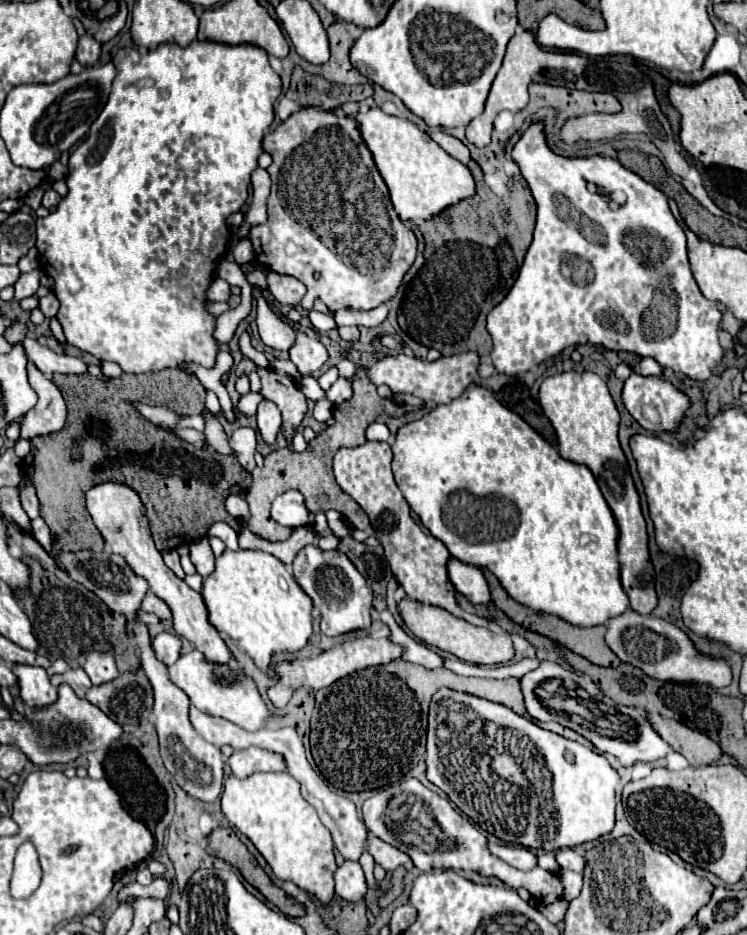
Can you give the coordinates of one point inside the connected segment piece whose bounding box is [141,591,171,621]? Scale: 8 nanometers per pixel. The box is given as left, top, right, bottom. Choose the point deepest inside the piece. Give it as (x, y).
(151, 604)

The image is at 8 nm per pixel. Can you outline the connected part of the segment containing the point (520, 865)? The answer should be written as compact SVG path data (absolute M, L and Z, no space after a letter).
M489 841L489 849L491 853L495 853L497 857L501 857L503 861L507 861L511 867L521 869L521 871L531 871L537 865L537 855L521 845L509 845L503 841Z

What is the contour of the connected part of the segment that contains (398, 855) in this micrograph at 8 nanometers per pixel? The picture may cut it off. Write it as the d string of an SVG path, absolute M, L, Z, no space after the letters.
M371 837L371 839L369 839L367 851L373 855L375 863L381 865L385 871L393 871L395 867L407 865L407 863L411 861L403 851L391 847L389 843L383 843L379 837Z

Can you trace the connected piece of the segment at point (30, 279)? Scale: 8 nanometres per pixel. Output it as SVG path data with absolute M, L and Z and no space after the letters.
M37 269L31 273L21 273L21 279L17 279L15 283L15 301L35 295L39 289L39 277L41 277L41 271Z

